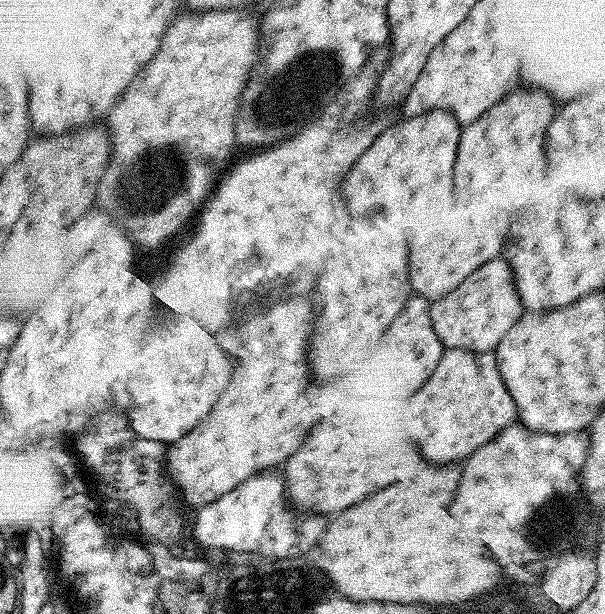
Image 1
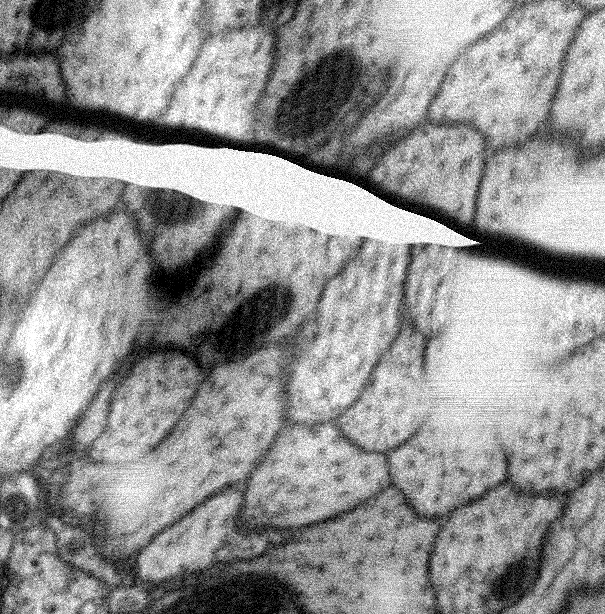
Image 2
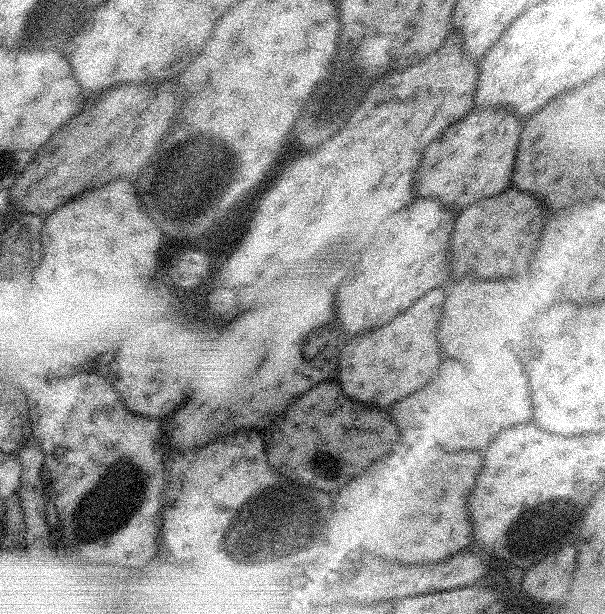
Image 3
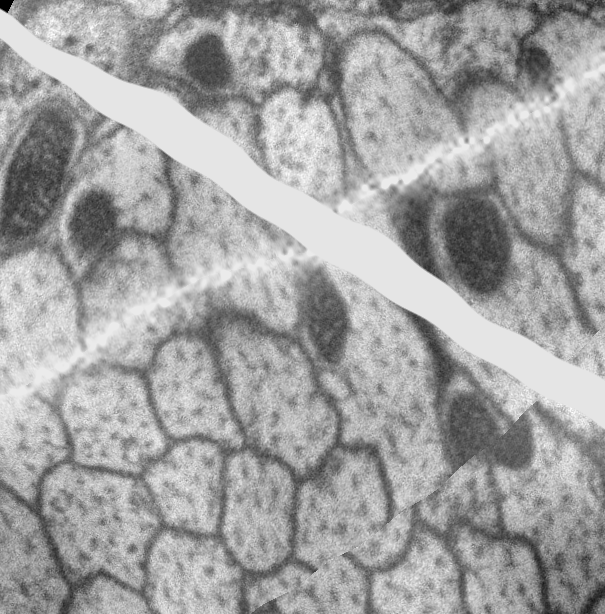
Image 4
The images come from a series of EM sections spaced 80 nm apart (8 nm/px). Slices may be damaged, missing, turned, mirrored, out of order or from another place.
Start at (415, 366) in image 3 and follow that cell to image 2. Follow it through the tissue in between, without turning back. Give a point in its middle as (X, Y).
(395, 402)

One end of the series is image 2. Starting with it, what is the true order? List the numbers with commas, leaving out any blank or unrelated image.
2, 1, 4, 3

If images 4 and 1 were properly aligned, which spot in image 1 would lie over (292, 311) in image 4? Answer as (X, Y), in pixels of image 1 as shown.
(296, 297)

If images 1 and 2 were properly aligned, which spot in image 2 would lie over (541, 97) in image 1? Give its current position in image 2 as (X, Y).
(586, 121)

